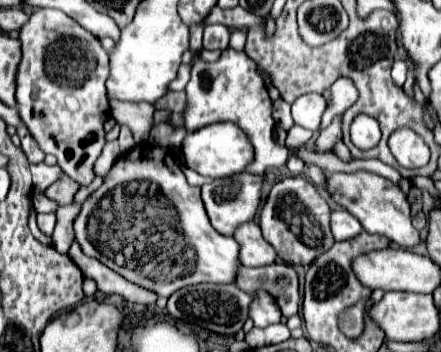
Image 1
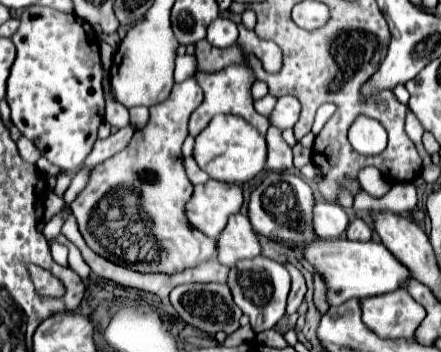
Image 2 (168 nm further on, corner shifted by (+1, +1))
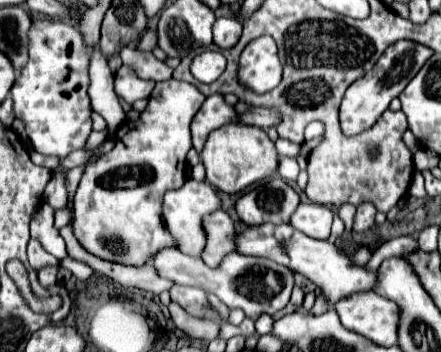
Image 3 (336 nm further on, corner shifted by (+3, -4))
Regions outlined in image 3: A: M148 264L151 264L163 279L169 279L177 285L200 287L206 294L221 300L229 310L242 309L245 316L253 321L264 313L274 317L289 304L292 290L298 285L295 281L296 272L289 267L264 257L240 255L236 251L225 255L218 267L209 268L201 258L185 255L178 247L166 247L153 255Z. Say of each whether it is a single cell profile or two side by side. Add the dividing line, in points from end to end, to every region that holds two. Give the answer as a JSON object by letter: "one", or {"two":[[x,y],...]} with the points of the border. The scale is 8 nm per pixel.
{"A":"one"}

